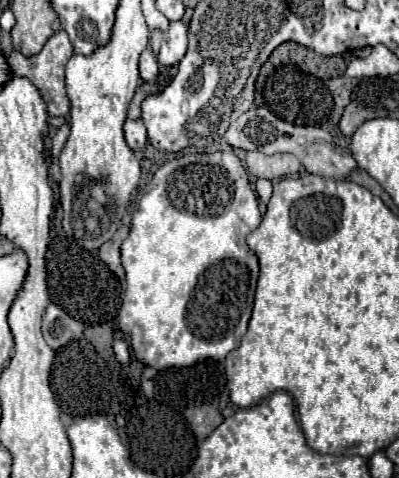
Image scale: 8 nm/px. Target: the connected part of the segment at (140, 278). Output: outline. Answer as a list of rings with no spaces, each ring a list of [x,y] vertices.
[[[216,151],[216,153],[190,153],[176,157],[172,161],[166,161],[152,177],[152,181],[138,193],[136,207],[132,211],[132,225],[130,235],[122,243],[122,267],[126,271],[126,289],[122,297],[122,307],[118,311],[118,327],[122,333],[130,335],[130,343],[134,349],[134,355],[154,369],[168,369],[168,367],[190,367],[202,359],[224,359],[234,347],[238,347],[242,335],[246,333],[246,325],[252,313],[254,305],[254,291],[258,281],[258,257],[254,251],[246,245],[246,237],[258,223],[262,221],[260,209],[258,209],[258,197],[250,189],[250,179],[246,169],[242,167],[240,159],[228,151]]]

